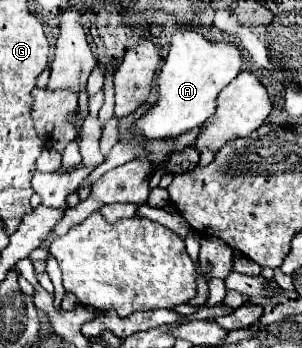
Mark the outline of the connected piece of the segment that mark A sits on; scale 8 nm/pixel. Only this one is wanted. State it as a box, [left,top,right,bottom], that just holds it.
[134,30,242,140]

